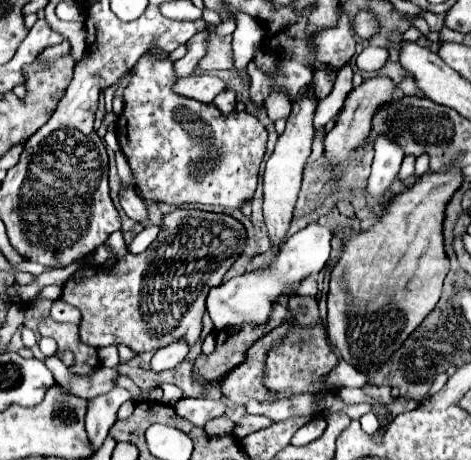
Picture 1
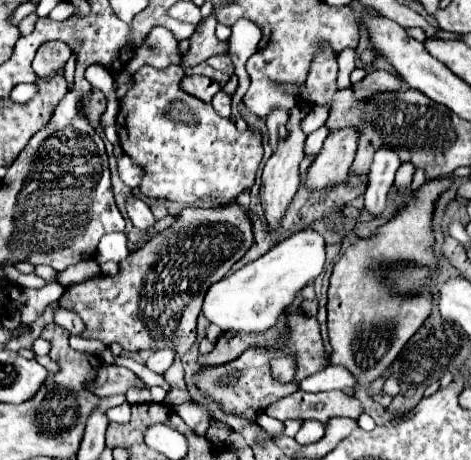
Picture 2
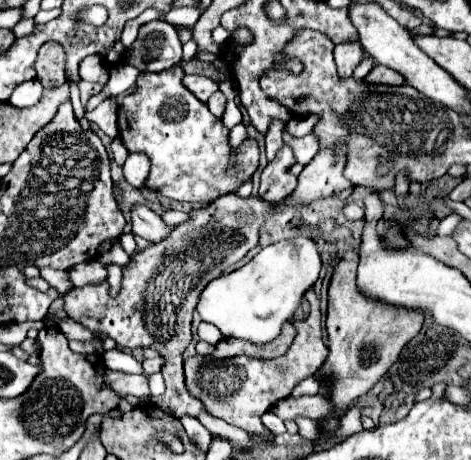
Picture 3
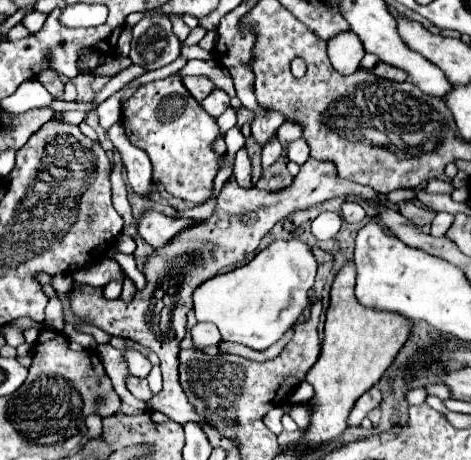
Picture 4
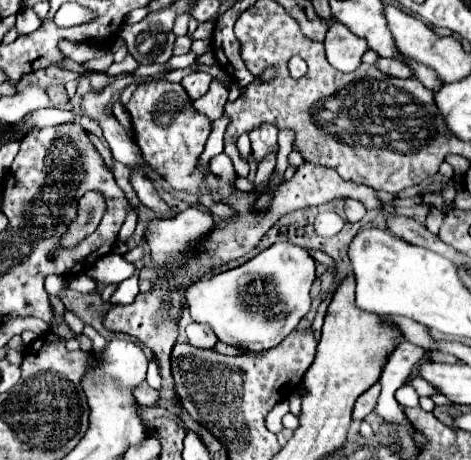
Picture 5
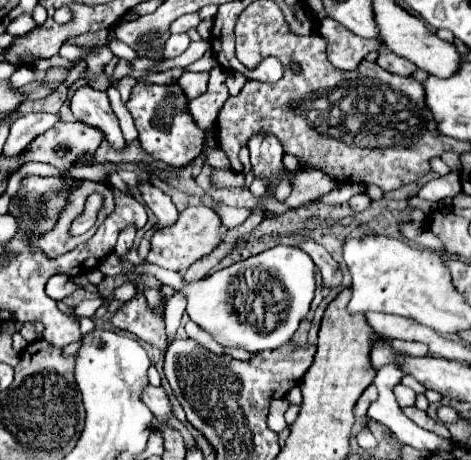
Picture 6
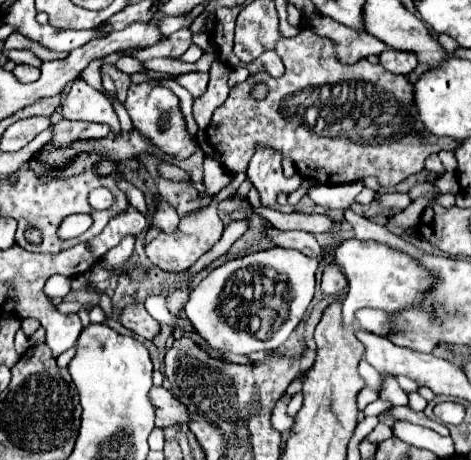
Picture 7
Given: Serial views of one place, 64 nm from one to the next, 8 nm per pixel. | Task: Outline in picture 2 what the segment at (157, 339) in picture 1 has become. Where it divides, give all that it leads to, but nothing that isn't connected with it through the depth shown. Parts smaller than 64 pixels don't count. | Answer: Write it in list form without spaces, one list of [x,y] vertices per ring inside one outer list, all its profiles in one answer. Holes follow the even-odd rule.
[[[236,202],[212,210],[200,210],[200,208],[184,208],[176,222],[170,224],[164,232],[154,236],[146,246],[140,250],[130,252],[128,258],[124,258],[118,266],[120,272],[116,276],[92,276],[80,284],[66,286],[64,294],[60,296],[58,304],[64,308],[72,308],[84,322],[86,330],[82,332],[82,338],[94,338],[104,342],[106,346],[118,342],[126,352],[136,350],[160,350],[160,348],[176,348],[176,360],[172,368],[164,374],[166,382],[172,386],[172,392],[166,396],[168,406],[180,404],[180,400],[190,400],[186,384],[184,384],[184,370],[180,364],[180,356],[190,350],[190,346],[196,342],[196,320],[202,312],[202,300],[208,292],[208,288],[226,276],[226,272],[246,254],[250,248],[254,236],[252,236],[252,224],[248,218],[248,212],[238,206]]]

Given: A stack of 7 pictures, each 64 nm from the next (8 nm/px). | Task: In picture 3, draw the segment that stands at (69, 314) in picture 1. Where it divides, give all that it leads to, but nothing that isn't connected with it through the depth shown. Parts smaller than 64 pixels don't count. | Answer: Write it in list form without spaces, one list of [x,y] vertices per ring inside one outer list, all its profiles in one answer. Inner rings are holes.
[[[62,318],[58,320],[58,328],[66,334],[68,340],[92,340],[92,332],[88,332],[80,322],[72,320],[72,318]]]

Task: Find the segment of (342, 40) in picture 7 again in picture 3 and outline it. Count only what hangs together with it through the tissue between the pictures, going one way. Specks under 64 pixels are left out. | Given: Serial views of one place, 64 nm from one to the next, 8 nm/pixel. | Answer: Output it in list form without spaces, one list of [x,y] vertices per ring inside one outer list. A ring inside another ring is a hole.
[[[338,44],[334,48],[334,60],[338,66],[338,76],[340,78],[350,78],[354,68],[362,62],[364,52],[360,48],[360,44]]]

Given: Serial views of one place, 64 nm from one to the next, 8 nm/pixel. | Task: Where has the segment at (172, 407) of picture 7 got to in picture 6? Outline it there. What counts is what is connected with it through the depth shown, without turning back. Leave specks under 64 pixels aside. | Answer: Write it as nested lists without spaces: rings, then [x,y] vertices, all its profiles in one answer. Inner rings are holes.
[[[146,386],[146,388],[142,390],[142,402],[144,402],[148,408],[160,408],[160,410],[156,410],[156,418],[160,418],[162,422],[164,422],[166,416],[172,412],[170,400],[168,400],[168,396],[166,396],[166,392],[164,392],[162,386],[158,386],[158,388]]]

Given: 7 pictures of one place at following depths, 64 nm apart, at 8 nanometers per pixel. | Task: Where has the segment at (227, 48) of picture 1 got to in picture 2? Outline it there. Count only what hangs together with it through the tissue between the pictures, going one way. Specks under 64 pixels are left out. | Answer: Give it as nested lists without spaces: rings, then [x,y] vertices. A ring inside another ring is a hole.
[[[212,56],[206,62],[208,62],[208,66],[216,68],[216,70],[222,70],[222,72],[232,74],[232,60],[228,56]]]

